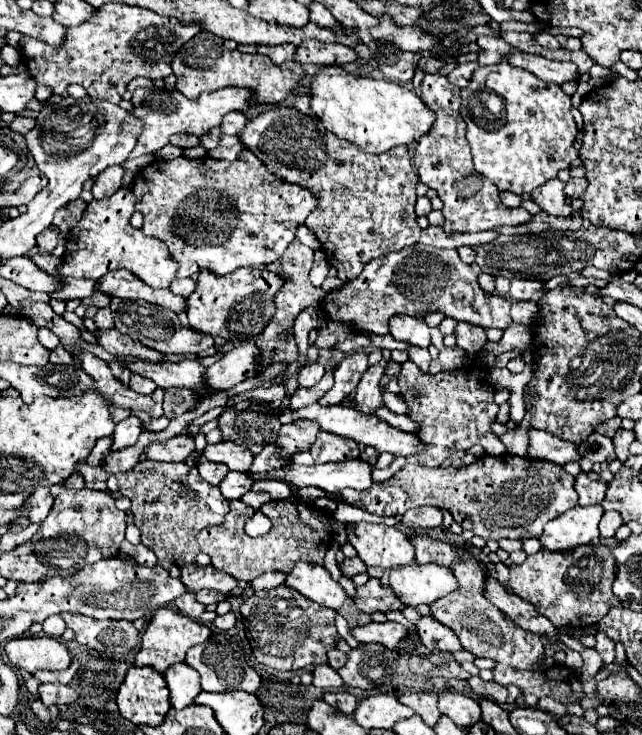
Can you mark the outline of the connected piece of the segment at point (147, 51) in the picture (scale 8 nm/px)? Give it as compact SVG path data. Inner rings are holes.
M104 4L102 8L96 8L90 20L66 28L60 46L22 36L20 50L30 75L38 82L52 86L54 94L64 94L70 84L80 84L92 98L118 104L132 78L144 76L158 80L172 74L170 62L174 52L180 50L178 24L176 20L156 16L156 12L144 8Z

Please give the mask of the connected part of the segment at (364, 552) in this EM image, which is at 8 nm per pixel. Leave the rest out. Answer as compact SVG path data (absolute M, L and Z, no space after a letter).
M360 522L348 530L348 540L366 566L392 570L414 562L414 548L408 536L396 528Z

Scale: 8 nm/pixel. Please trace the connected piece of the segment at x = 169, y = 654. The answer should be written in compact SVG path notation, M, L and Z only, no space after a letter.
M160 608L152 616L152 620L150 620L150 624L148 624L144 636L142 636L142 644L140 644L140 650L134 658L134 666L150 666L156 672L164 674L168 666L178 664L178 662L184 660L188 648L192 648L196 644L202 644L210 636L212 636L212 632L210 632L208 626L204 626L204 624L200 624L200 622L196 622L196 620L176 612L172 608Z

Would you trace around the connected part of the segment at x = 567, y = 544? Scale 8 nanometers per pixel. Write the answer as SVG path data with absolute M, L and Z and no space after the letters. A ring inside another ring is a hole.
M576 506L552 522L546 524L544 532L540 534L540 544L544 550L550 552L562 552L572 550L582 544L590 544L594 538L598 538L598 522L602 518L602 506Z

